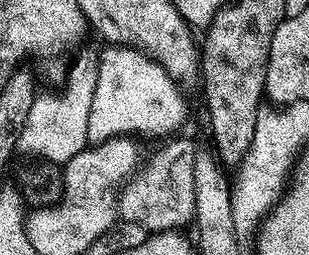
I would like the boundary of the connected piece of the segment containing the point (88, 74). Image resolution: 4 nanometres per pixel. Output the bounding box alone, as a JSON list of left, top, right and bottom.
[18,51,100,165]

